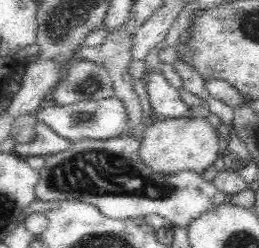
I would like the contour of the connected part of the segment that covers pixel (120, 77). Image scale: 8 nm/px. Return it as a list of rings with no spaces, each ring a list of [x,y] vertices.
[[[121,26],[120,28],[114,28],[112,32],[109,32],[106,35],[106,38],[103,42],[96,46],[83,46],[80,48],[75,55],[73,55],[73,59],[69,59],[69,61],[65,61],[65,67],[63,67],[63,71],[61,71],[61,75],[59,75],[59,81],[49,89],[49,91],[45,92],[45,97],[50,98],[56,89],[56,86],[59,85],[60,81],[64,81],[67,78],[67,73],[71,66],[78,61],[89,61],[93,63],[97,63],[111,76],[111,81],[113,82],[113,91],[114,95],[117,96],[125,106],[127,112],[127,123],[126,123],[126,131],[125,134],[129,136],[133,136],[134,139],[141,140],[145,135],[145,128],[147,125],[143,122],[144,114],[141,110],[141,102],[139,101],[139,96],[137,92],[135,92],[135,88],[133,88],[133,77],[129,73],[129,63],[132,59],[132,36],[125,31],[125,26]]]

